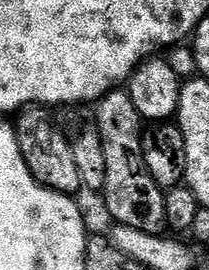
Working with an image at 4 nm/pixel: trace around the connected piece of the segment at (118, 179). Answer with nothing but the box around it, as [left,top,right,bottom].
[93,88,167,233]

